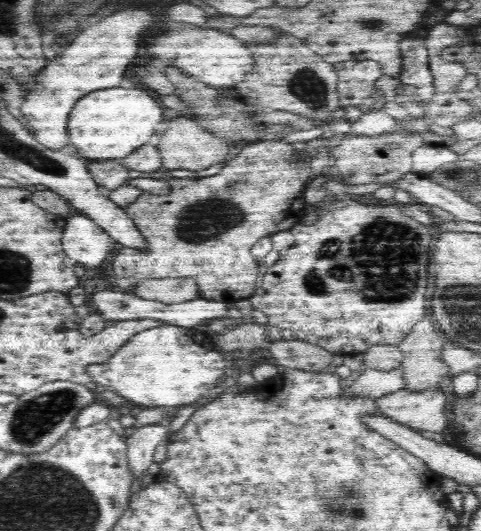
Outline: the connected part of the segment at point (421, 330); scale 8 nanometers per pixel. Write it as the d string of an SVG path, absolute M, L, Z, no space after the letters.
M424 318L417 322L408 333L408 336L398 344L399 349L403 352L402 369L404 383L408 391L421 392L427 389L439 387L442 380L449 376L449 366L441 360L442 348L449 342L449 338L438 328L430 318Z

